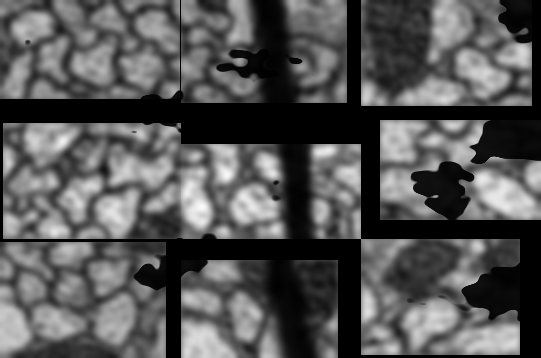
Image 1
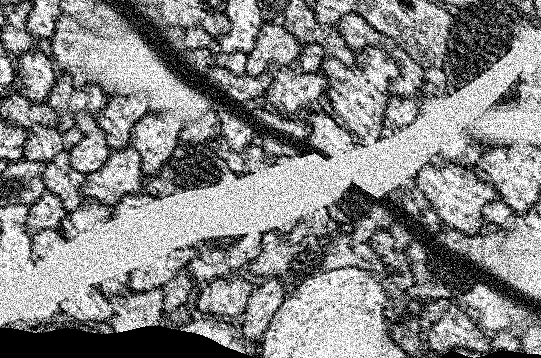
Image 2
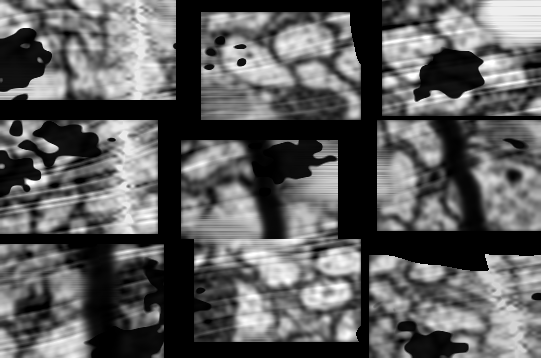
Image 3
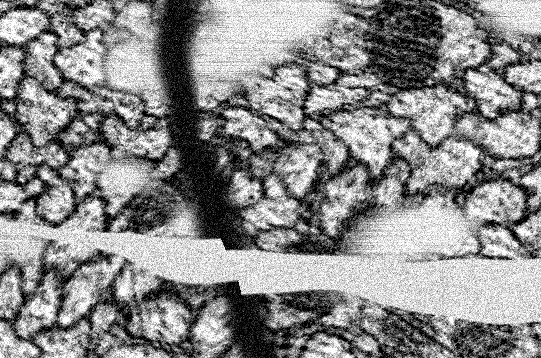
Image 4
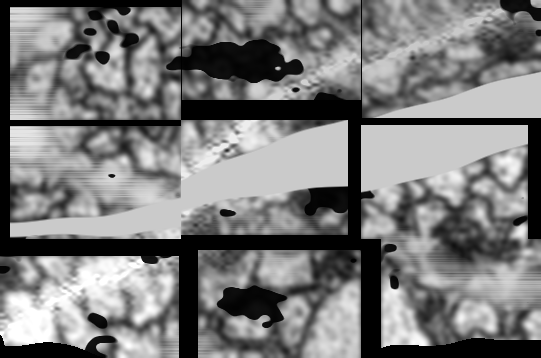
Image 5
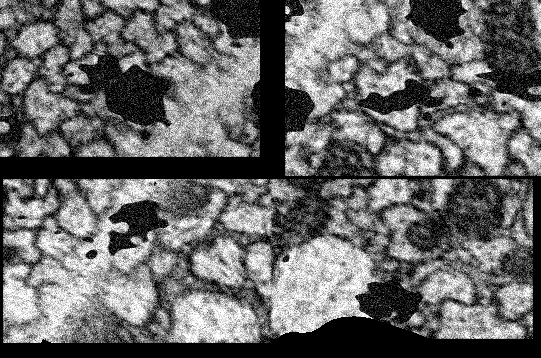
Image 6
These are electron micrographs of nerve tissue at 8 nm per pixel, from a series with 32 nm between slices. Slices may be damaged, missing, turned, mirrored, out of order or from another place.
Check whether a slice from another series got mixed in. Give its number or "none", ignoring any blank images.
none

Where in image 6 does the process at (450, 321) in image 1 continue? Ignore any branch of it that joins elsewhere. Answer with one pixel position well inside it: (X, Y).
(520, 297)

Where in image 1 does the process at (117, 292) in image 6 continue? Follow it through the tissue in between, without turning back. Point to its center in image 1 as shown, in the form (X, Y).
(115, 318)

